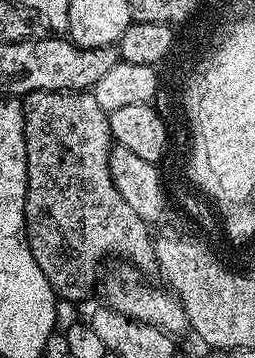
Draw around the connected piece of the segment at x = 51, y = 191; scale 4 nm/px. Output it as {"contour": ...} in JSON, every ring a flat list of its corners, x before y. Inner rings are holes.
{"contour":[[33,90,30,94,21,99,22,111,24,112,24,140,26,141,26,167,28,168,28,180,26,181,26,239,28,248,40,264,40,272,48,276,48,284,52,284,55,295,59,299,67,298,70,302,78,302,81,298,86,298,90,294,90,289,94,286,94,277,98,274,98,261,106,258,109,254,115,254,118,258,127,258,134,266,146,270,149,266,155,265,154,261,154,238,150,234,151,227,128,204,124,204,124,196,116,192,116,184,112,184,110,175,110,147,112,139,110,137,110,119,107,111,96,104,93,93,90,92,71,92,68,90,57,90,56,92,36,92]]}

